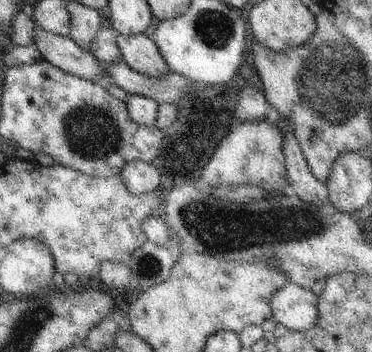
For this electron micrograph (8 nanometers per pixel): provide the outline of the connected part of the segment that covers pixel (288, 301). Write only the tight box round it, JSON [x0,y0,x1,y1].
[270,283,318,331]

